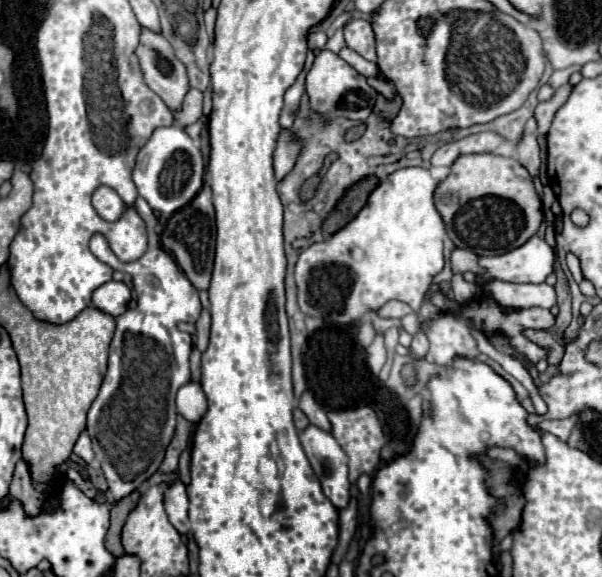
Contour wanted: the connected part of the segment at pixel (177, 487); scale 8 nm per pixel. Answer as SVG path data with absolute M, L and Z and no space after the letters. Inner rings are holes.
M177 479L165 493L165 505L167 505L167 515L171 525L179 531L179 533L187 533L191 529L189 517L187 517L187 509L189 509L189 499L187 499L187 491L185 485L181 483L181 479Z

